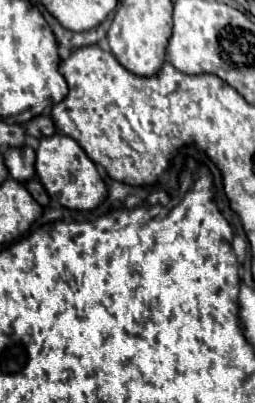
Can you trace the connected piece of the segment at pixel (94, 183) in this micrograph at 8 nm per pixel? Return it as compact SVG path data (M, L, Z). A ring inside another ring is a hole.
M61 132L53 136L45 136L39 140L39 146L35 150L35 174L45 186L47 194L57 200L65 208L73 210L93 210L99 206L107 194L107 186L103 178L97 172L97 166L93 160L85 154L85 150L73 140L71 136L65 136Z

